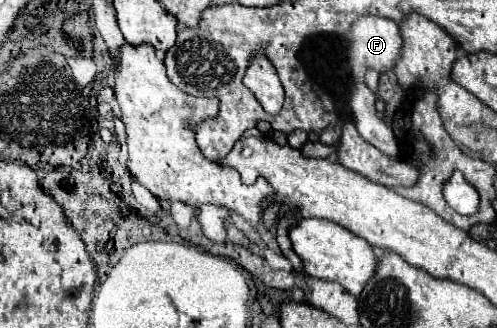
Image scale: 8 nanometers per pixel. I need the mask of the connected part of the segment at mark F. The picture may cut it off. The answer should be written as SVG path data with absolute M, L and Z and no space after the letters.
M362 16L350 28L350 60L378 72L392 70L398 60L402 38L398 24L390 18Z

